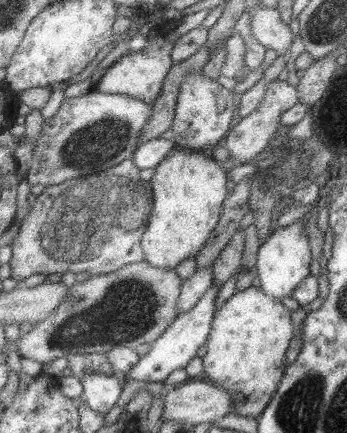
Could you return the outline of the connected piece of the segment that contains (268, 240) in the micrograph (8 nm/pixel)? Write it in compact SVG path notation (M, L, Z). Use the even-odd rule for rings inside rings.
M305 216L295 220L293 224L287 224L283 228L275 228L270 232L259 245L256 254L257 278L263 294L279 301L279 298L290 296L291 290L309 274L309 262L311 262L311 253L308 245L307 234L303 230L303 221Z

